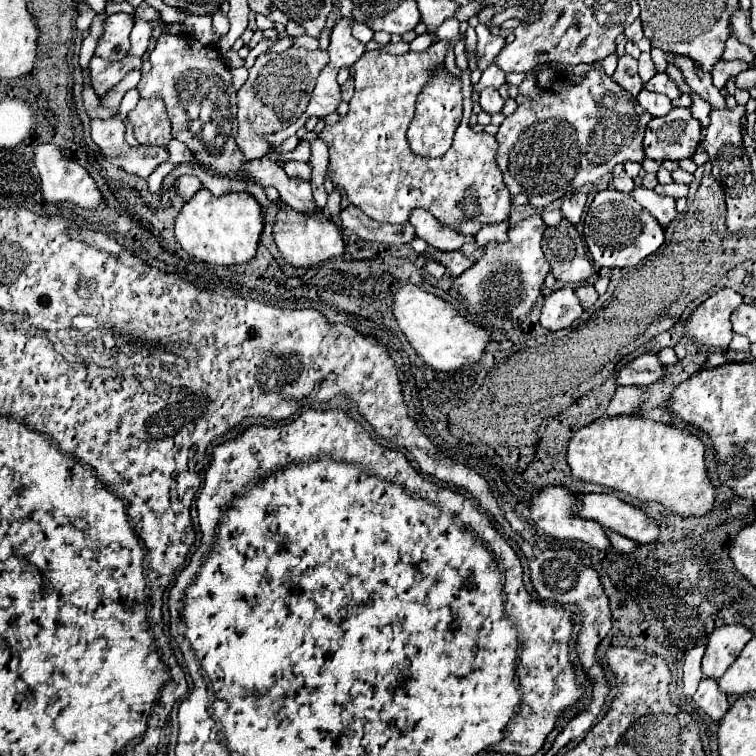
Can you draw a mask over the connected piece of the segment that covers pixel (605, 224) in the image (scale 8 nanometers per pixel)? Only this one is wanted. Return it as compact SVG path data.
M604 189L594 197L586 213L584 239L588 245L590 257L596 265L622 269L622 267L634 267L644 257L654 253L664 243L664 229L628 193Z

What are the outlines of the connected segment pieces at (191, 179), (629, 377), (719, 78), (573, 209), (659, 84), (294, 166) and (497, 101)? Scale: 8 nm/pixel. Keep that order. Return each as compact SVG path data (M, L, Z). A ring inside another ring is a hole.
M182 175L182 177L178 177L178 181L176 181L176 193L184 199L184 201L188 201L194 193L198 193L202 189L202 183L194 177L194 175Z
M646 353L646 355L636 357L634 361L626 363L622 369L618 369L614 379L616 379L616 385L644 387L644 385L654 383L662 375L664 375L664 369L662 369L658 357L652 353Z
M742 60L720 61L720 63L714 65L714 69L712 69L714 85L716 85L716 87L722 87L728 77L738 75L740 71L746 71L746 69L750 69L750 67L751 65L744 63Z
M574 193L572 197L566 197L564 203L562 203L562 215L572 223L576 225L580 221L580 215L584 211L584 205L586 205L586 195L584 193Z
M656 73L646 85L644 85L648 91L658 91L658 93L664 93L664 95L668 95L670 99L676 99L676 97L680 97L680 91L678 91L678 87L668 79L668 75L666 73Z
M288 161L284 165L284 171L288 177L304 177L304 181L312 181L310 179L310 169L308 169L308 163L298 163L298 161Z
M486 87L482 93L480 93L480 107L483 111L494 115L496 113L502 113L505 100L502 99L500 93L494 89L494 87Z

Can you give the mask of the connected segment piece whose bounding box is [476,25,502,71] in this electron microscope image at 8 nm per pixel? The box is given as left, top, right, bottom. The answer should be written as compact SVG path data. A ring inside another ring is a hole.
M478 25L476 27L476 35L478 35L478 47L476 49L484 55L480 59L480 63L478 63L478 69L484 71L484 67L498 55L498 51L502 47L502 37L500 35L492 35L486 25Z

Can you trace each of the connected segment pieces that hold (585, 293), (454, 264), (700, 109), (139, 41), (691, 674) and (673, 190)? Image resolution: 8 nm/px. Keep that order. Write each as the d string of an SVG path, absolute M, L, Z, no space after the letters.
M592 285L576 287L574 291L576 291L576 295L578 295L578 299L580 299L580 305L582 305L584 309L592 307L592 305L594 305L594 301L598 299L598 295L596 295L596 291L594 291L594 287L592 287Z
M426 251L424 253L424 259L434 259L438 261L440 265L444 265L448 269L448 275L450 277L458 277L464 269L468 269L472 265L470 259L466 259L460 251Z
M690 93L690 97L692 97L692 107L690 107L690 111L694 113L694 117L702 123L702 127L706 129L708 127L708 123L710 123L710 111L712 111L712 107L708 105L708 103L704 103L696 93Z
M140 19L136 21L136 25L130 33L130 49L128 49L126 57L142 57L142 53L148 47L148 39L150 39L154 25L160 25L160 19L152 21L152 23L146 23L146 21L140 21Z
M704 645L694 647L684 661L684 669L682 669L682 691L686 697L692 697L698 689L698 681L702 679L702 671L700 671L700 661L704 655Z
M670 183L670 185L656 185L654 191L660 193L660 195L670 195L670 197L678 199L678 197L686 197L688 185L676 185L676 183Z

